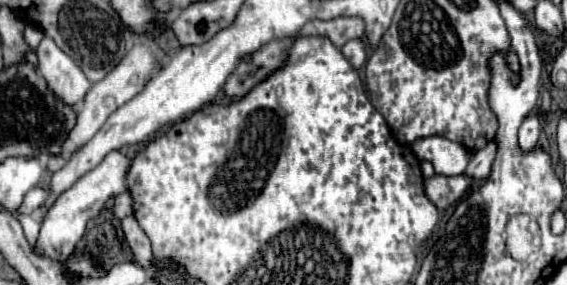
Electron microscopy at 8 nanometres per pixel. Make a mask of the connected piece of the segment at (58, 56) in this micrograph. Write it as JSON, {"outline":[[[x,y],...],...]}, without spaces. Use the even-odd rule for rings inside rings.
{"outline":[[[44,37],[36,49],[38,71],[48,81],[48,87],[66,105],[76,105],[84,99],[92,83],[84,77],[82,69],[50,39]]]}

